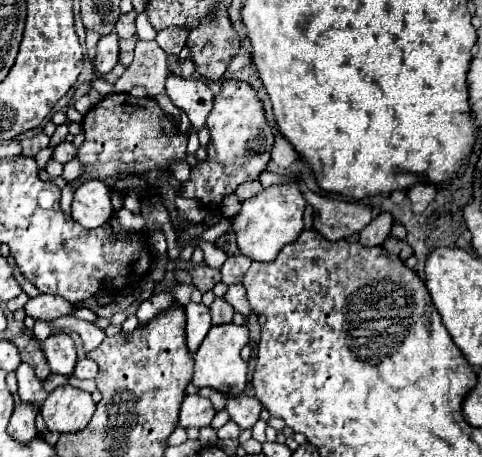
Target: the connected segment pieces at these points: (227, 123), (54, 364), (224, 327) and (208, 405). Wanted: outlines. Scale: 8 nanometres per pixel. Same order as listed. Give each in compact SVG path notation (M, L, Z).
M224 80L220 92L214 96L212 112L206 118L210 130L210 144L206 160L198 160L190 178L182 182L180 196L202 202L208 212L218 212L224 196L232 194L242 182L258 180L270 162L270 150L274 146L274 134L264 118L262 102L256 90L242 80Z
M52 334L42 342L42 352L54 374L70 376L76 364L74 340L68 334Z
M220 324L220 326L212 326L208 336L204 338L204 342L200 344L198 352L194 354L194 378L192 382L202 388L214 388L222 394L228 396L238 396L244 392L244 384L246 384L246 370L248 364L240 358L240 350L248 344L248 328L246 326L236 326L236 324Z
M188 394L180 408L180 426L182 428L202 428L210 426L216 410L212 408L212 402L208 398L202 398L198 394Z

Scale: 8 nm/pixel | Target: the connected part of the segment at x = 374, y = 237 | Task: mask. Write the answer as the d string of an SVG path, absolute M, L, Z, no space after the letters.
M388 212L378 214L378 216L360 232L360 244L366 246L366 248L380 246L380 244L388 238L388 234L390 234L390 230L392 230L392 224L394 224L394 220L392 220L392 216L390 216Z

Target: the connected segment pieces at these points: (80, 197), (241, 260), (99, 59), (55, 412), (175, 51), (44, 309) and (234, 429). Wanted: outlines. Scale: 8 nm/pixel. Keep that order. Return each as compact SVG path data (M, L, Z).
M86 180L76 188L72 200L72 218L84 228L98 228L112 216L110 190L100 180Z
M242 254L230 256L226 260L226 264L222 266L222 270L220 270L222 272L222 282L224 284L238 284L238 282L242 282L242 278L244 278L246 270L250 268L250 264L252 264L252 260L248 260Z
M102 36L96 50L98 52L94 58L94 68L100 76L106 76L118 62L118 36Z
M58 386L52 390L40 408L40 414L50 432L78 432L88 426L94 414L92 394L74 386Z
M173 26L162 30L162 32L158 32L156 42L158 42L158 46L160 46L166 54L178 56L180 50L184 48L184 44L186 44L188 35L189 32L186 28Z
M38 294L36 298L30 298L24 306L26 310L26 316L34 318L34 320L44 320L44 322L50 322L54 318L60 318L60 316L66 316L74 310L74 306L60 298L60 296L54 296L54 294Z
M232 420L218 430L218 438L220 438L220 440L226 440L226 438L232 438L232 440L234 440L234 438L238 438L238 436L240 436L240 428L238 428L236 422L232 422Z

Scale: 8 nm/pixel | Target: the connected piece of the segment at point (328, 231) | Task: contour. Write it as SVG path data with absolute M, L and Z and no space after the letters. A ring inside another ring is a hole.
M304 188L302 194L306 202L314 208L314 230L330 242L360 232L372 220L372 212L366 204L326 198L308 188Z

